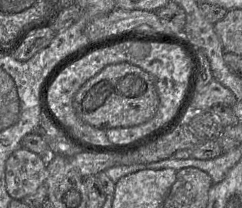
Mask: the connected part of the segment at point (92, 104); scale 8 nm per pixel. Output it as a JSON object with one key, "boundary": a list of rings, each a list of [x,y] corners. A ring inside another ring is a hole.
{"boundary":[[[126,62],[106,66],[89,79],[73,99],[77,116],[103,130],[143,124],[153,118],[158,105],[159,96],[152,77],[140,67]]]}

